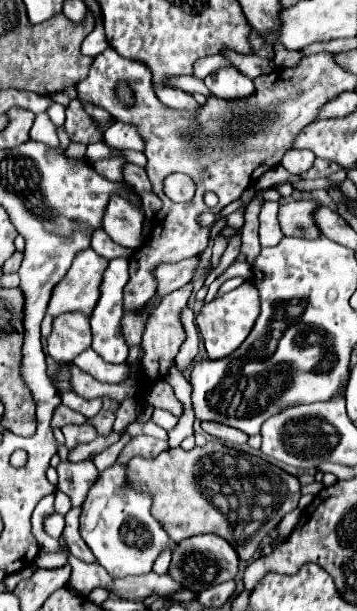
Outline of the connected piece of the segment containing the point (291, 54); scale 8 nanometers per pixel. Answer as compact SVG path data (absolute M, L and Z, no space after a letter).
M275 43L275 65L279 69L289 69L289 67L297 67L301 63L301 59L305 57L301 51L289 51L285 49L281 43Z

